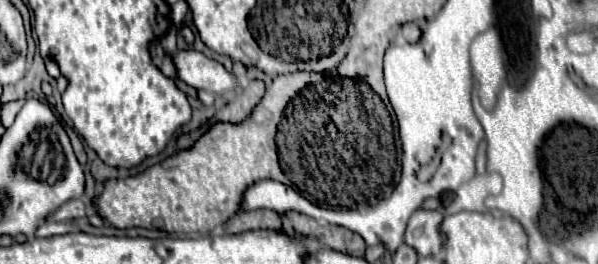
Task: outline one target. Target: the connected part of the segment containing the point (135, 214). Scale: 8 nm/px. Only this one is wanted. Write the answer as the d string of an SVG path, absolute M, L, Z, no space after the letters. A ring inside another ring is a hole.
M296 71L278 75L266 89L260 103L242 123L214 123L190 149L182 149L160 165L124 177L106 179L102 193L92 199L92 207L112 227L144 227L176 235L210 235L238 211L238 203L248 185L260 179L282 181L276 157L274 133L286 101L306 87L312 73Z

